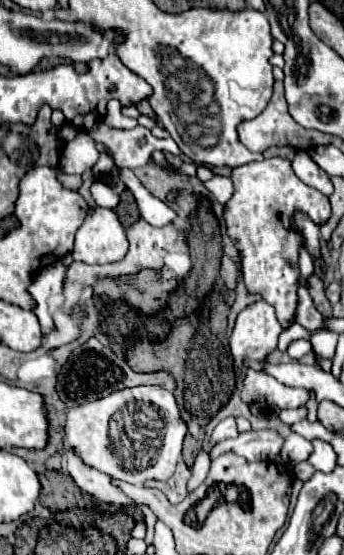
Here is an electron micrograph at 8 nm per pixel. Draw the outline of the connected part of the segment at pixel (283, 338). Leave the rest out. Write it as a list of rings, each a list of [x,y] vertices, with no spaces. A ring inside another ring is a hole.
[[[293,322],[291,326],[283,328],[283,332],[279,334],[277,350],[279,350],[279,352],[287,352],[287,348],[289,348],[289,344],[291,344],[291,342],[295,342],[295,340],[299,340],[299,338],[309,338],[309,334],[311,334],[309,330],[305,330],[301,324]]]

